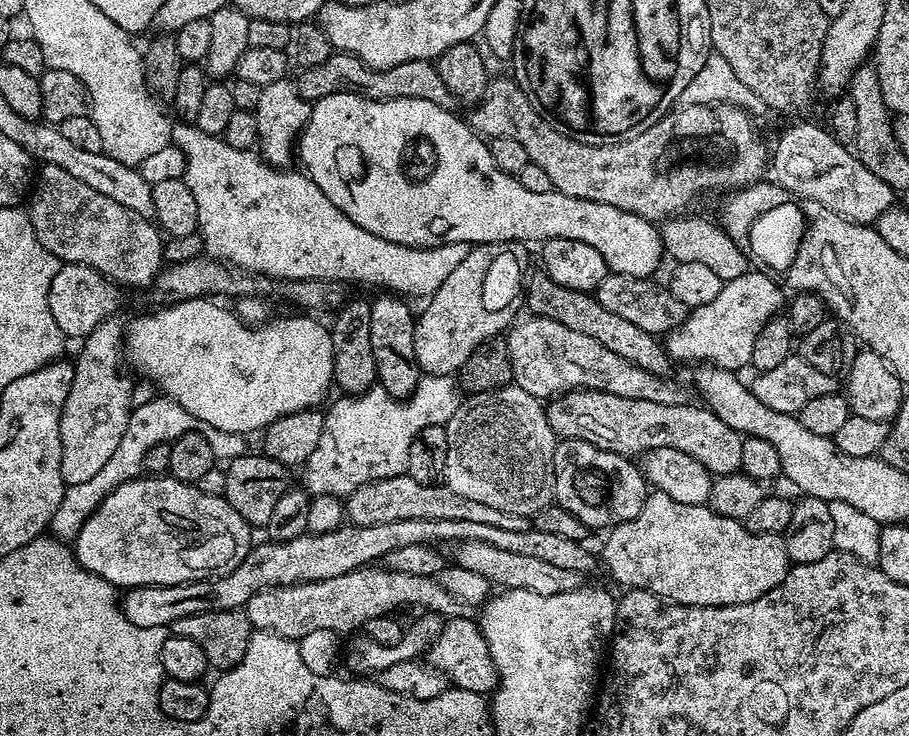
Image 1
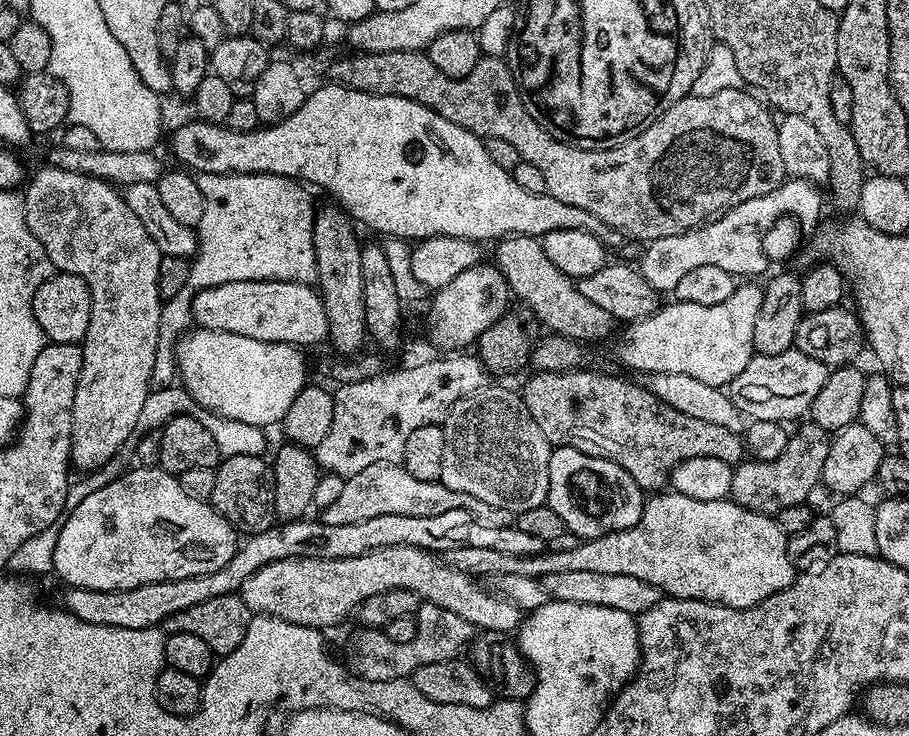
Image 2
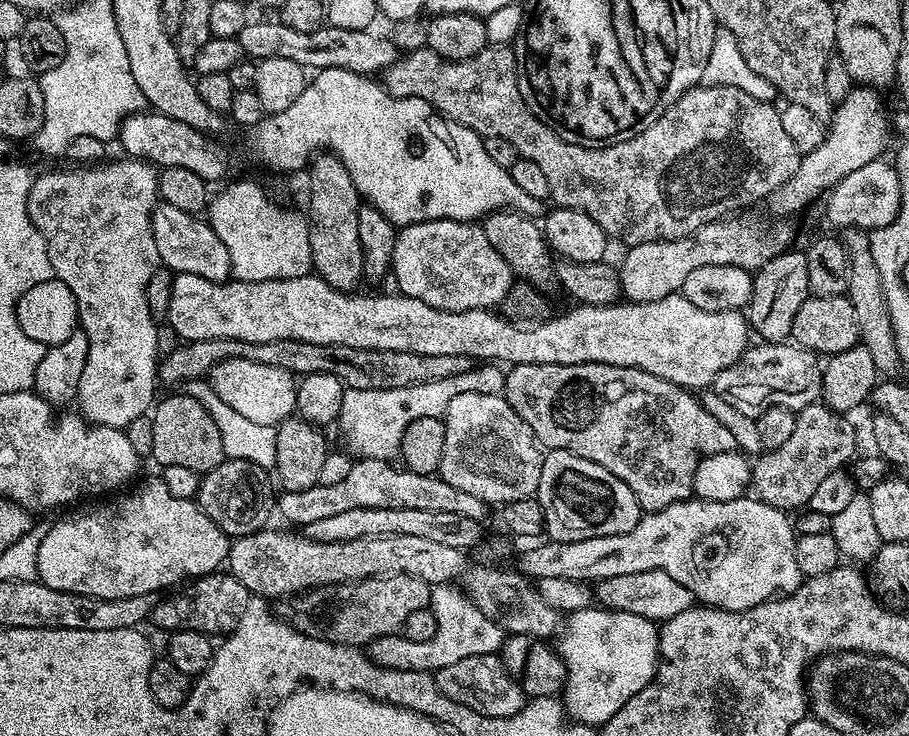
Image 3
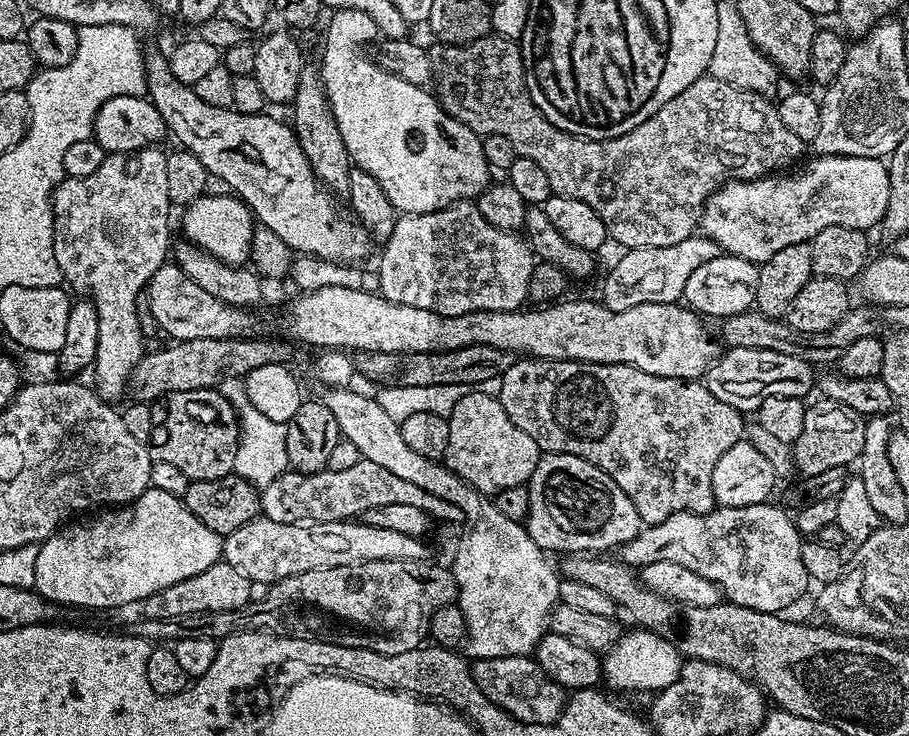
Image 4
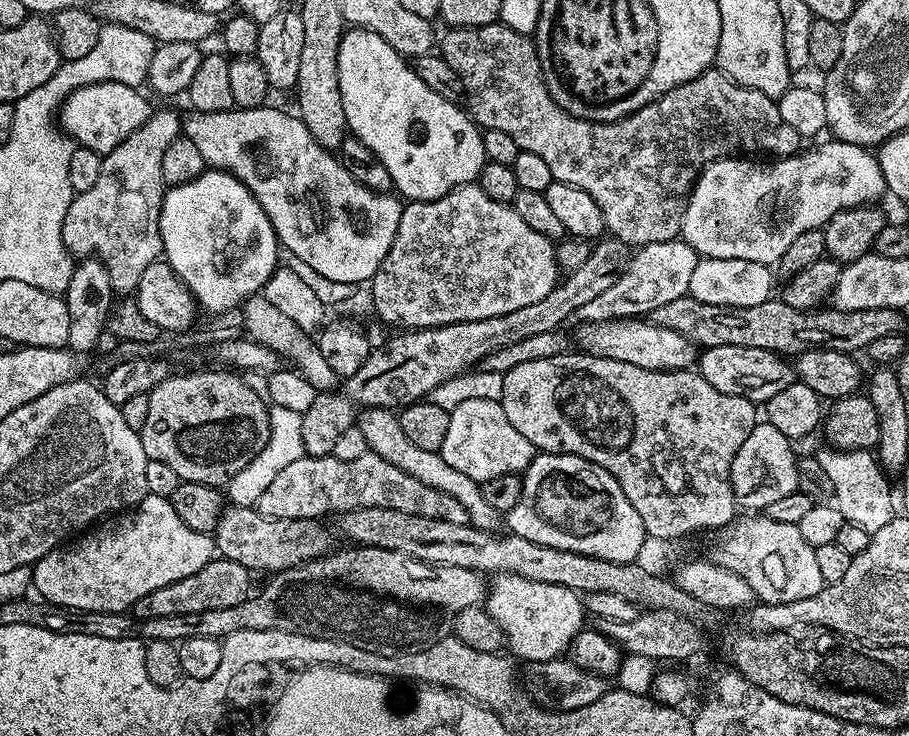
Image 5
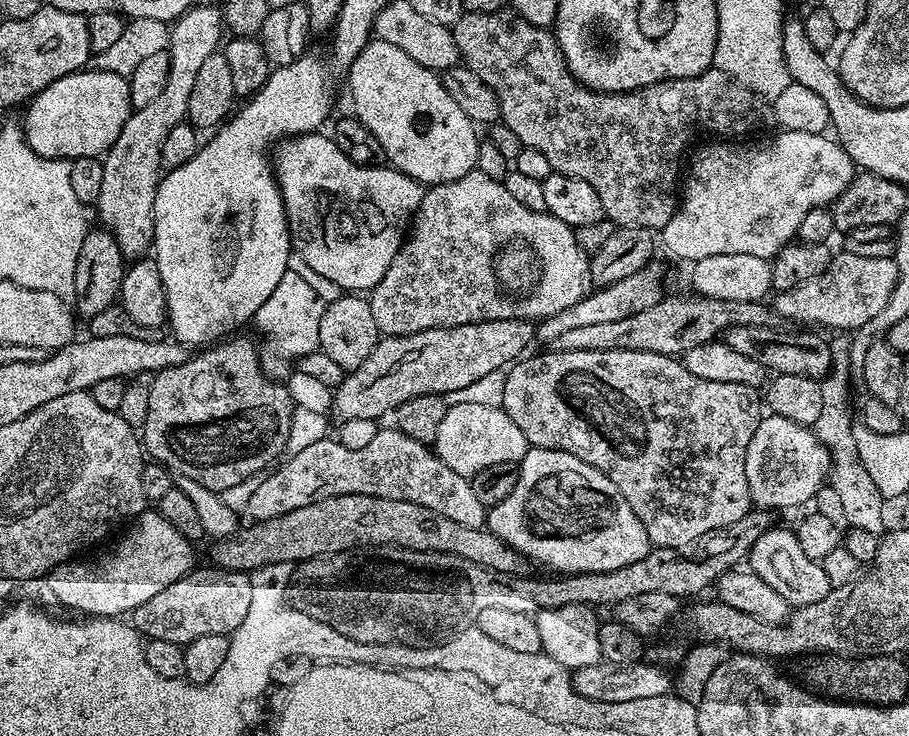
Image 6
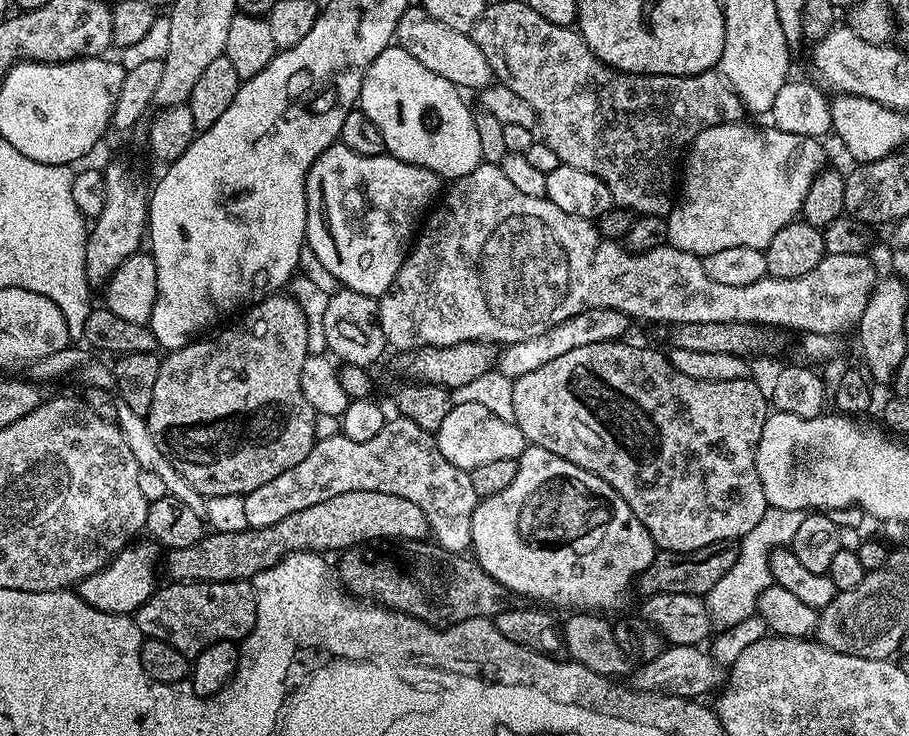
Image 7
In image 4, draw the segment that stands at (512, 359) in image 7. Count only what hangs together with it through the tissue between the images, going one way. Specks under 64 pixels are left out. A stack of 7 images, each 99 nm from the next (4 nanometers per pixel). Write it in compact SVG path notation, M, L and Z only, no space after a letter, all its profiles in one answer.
M693 234L686 238L686 242L678 242L674 246L629 248L604 280L602 303L615 312L643 304L675 304L683 297L690 274L694 274L698 266L710 262L710 258L718 258L721 254L719 245L705 234Z

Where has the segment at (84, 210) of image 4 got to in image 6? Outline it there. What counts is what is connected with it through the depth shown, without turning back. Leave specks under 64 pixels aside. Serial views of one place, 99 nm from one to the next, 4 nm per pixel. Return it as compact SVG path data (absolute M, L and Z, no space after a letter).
M197 6L183 12L171 25L170 39L167 46L168 57L170 58L170 74L166 78L166 86L162 86L162 94L158 98L146 102L146 106L135 109L128 117L126 126L122 126L122 134L114 142L114 146L108 149L103 157L104 169L102 170L102 194L98 194L94 205L94 211L100 215L100 220L105 229L111 232L112 237L118 242L125 258L140 258L149 251L154 240L154 198L162 179L162 165L160 155L162 154L162 142L174 126L185 123L188 107L190 106L190 94L194 91L194 81L200 73L206 58L214 54L222 44L220 40L222 33L222 12L219 7L203 8Z

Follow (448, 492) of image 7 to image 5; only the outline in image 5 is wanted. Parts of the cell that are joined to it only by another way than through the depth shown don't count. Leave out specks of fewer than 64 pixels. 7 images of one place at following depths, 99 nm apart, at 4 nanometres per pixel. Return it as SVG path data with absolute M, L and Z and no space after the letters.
M370 451L351 462L342 462L331 455L305 454L298 458L298 462L290 462L286 470L281 470L278 478L266 486L262 498L254 501L255 509L275 522L312 522L318 518L315 516L324 516L328 511L343 514L370 506L402 510L406 514L438 518L442 522L468 523L466 506L462 506L458 498L450 498L450 494L442 494L442 490L434 490L426 486L426 482L418 482L418 478L412 478L406 470L398 470L398 466Z

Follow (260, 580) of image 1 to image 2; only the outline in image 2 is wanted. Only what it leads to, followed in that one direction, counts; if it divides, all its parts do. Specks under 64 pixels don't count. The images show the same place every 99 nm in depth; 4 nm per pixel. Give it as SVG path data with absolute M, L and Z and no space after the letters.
M450 510L443 514L430 514L427 518L413 518L410 514L378 514L378 518L366 518L362 522L346 522L346 526L330 526L329 524L323 524L318 518L301 518L299 520L290 520L287 522L277 522L272 525L271 528L262 530L261 532L251 533L247 537L248 540L239 545L234 554L234 558L230 558L230 562L226 562L226 566L222 566L222 570L214 570L210 574L198 574L197 576L191 576L190 578L178 578L177 580L167 580L166 582L150 582L146 586L134 586L133 588L127 588L126 590L90 590L89 588L73 588L67 589L68 593L64 596L62 601L62 607L65 612L70 613L72 616L78 617L78 619L84 622L90 622L91 624L97 624L98 626L114 626L115 628L121 628L122 630L146 630L147 628L160 628L163 625L166 618L170 618L170 614L178 614L178 610L186 610L189 606L198 606L198 602L206 602L209 598L222 598L222 594L230 594L231 592L239 593L240 587L246 578L258 571L260 567L266 566L267 563L278 562L279 559L298 559L298 558L318 558L318 559L340 559L340 558L354 558L356 555L366 554L368 551L378 550L382 546L414 546L415 548L421 548L427 552L435 552L442 554L446 550L454 550L455 548L461 548L462 546L474 546L476 548L499 550L502 554L518 554L519 556L533 556L539 552L545 551L546 541L542 538L538 538L535 534L525 534L523 530L518 530L515 526L490 526L486 522L482 522L478 518L474 518L474 514L470 514L466 510Z

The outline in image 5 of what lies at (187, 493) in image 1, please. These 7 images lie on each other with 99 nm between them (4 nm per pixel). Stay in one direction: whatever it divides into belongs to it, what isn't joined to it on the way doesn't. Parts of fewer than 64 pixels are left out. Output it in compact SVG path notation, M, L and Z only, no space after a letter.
M147 495L134 511L113 515L89 527L79 538L43 556L31 567L31 587L34 592L36 588L35 595L39 599L60 608L77 608L87 612L128 612L138 598L159 590L161 586L170 586L170 582L178 582L178 578L190 578L190 574L202 570L202 566L206 566L216 555L215 539L209 533L190 530L190 526L178 518L178 510L174 510L169 497Z

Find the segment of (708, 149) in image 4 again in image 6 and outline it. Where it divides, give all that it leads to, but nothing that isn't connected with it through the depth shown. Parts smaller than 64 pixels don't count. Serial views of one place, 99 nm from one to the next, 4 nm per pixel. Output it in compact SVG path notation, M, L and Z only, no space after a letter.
M501 10L499 12L470 12L465 11L463 16L456 19L456 23L451 25L452 37L460 51L462 64L472 70L494 92L497 96L498 106L502 123L510 126L514 134L518 134L520 141L525 148L533 148L542 153L550 161L553 172L560 172L563 176L570 178L582 178L582 182L590 182L594 190L598 193L598 198L602 198L602 210L607 219L613 220L617 228L650 228L661 230L670 222L670 218L676 212L678 205L678 185L682 180L682 168L680 172L680 159L684 156L684 151L688 148L688 143L695 136L700 136L703 132L717 132L720 138L742 138L747 132L752 132L760 124L764 112L760 109L762 105L761 97L758 97L748 88L743 88L736 80L731 80L725 72L719 72L716 67L711 67L706 72L699 72L697 76L691 76L685 80L663 80L657 84L651 84L645 88L639 88L633 92L594 92L591 88L586 88L575 80L570 74L570 70L564 61L564 55L560 53L560 47L555 35L547 28L530 26L524 18L511 10Z

